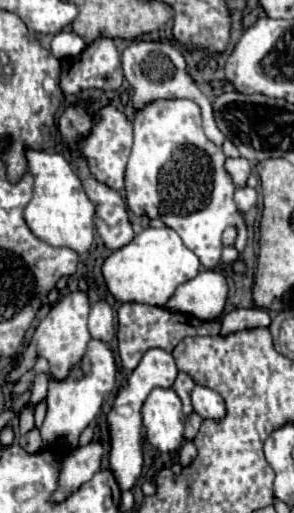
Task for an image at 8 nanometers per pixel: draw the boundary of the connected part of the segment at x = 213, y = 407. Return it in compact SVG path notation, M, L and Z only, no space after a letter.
M196 384L192 390L192 404L196 408L196 414L200 414L202 418L212 418L218 420L224 416L224 400L222 396L206 386Z

